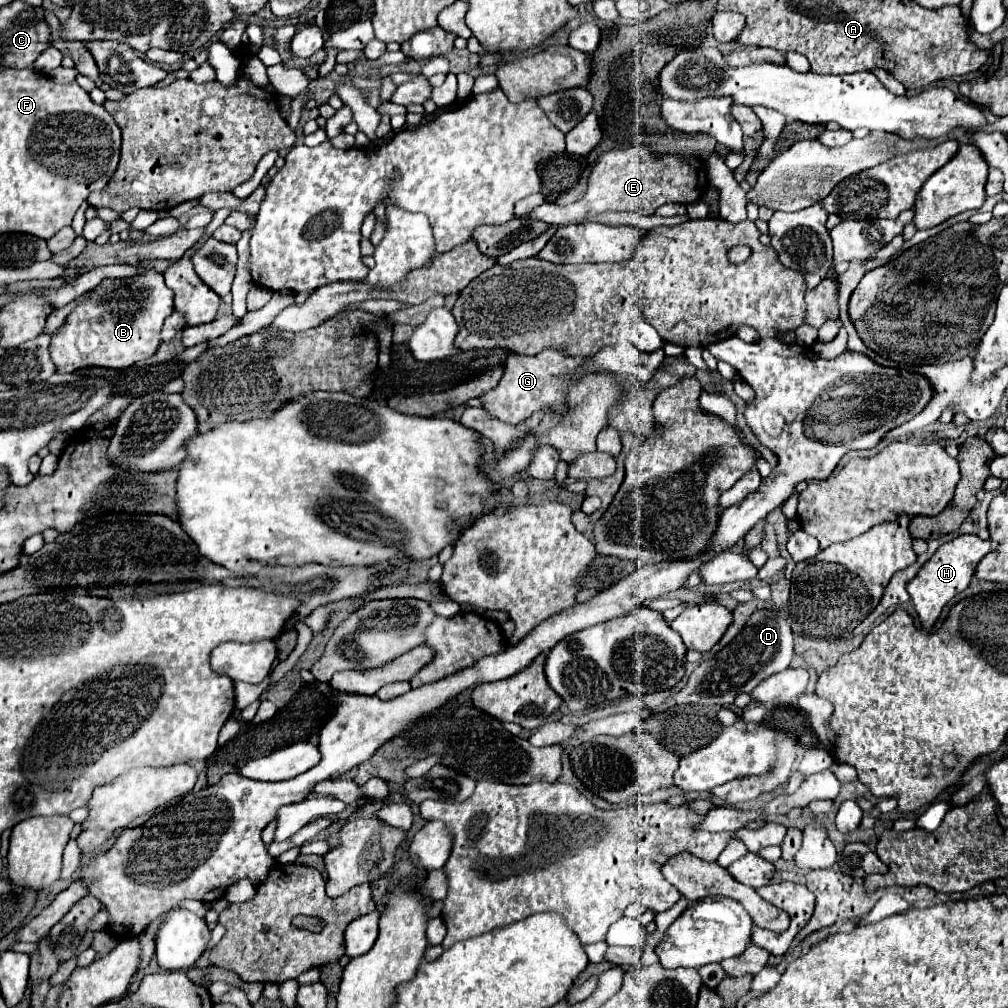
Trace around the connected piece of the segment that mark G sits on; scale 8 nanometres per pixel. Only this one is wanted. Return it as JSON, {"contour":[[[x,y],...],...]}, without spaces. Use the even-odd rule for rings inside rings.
{"contour":[[[545,349],[535,357],[527,355],[509,355],[503,375],[503,389],[491,389],[489,393],[481,395],[483,409],[489,409],[491,415],[505,423],[519,423],[525,421],[533,411],[539,409],[563,409],[565,397],[563,389],[567,389],[571,383],[575,383],[581,375],[575,375],[573,369],[583,367],[585,359],[579,357],[565,357],[561,351]]]}

